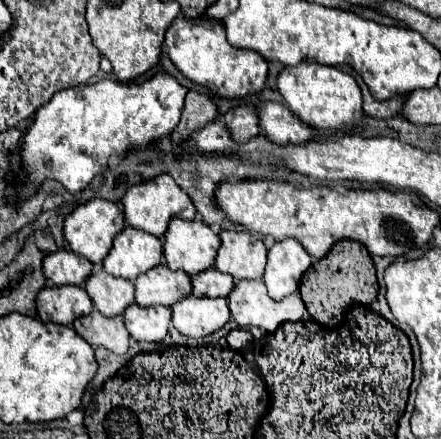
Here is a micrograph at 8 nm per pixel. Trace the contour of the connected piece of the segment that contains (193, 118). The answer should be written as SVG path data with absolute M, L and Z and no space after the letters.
M188 92L186 96L186 104L184 104L184 112L182 112L182 120L176 126L176 130L172 132L174 140L182 140L188 138L190 132L202 128L206 122L214 120L218 116L218 108L216 104L200 92Z

